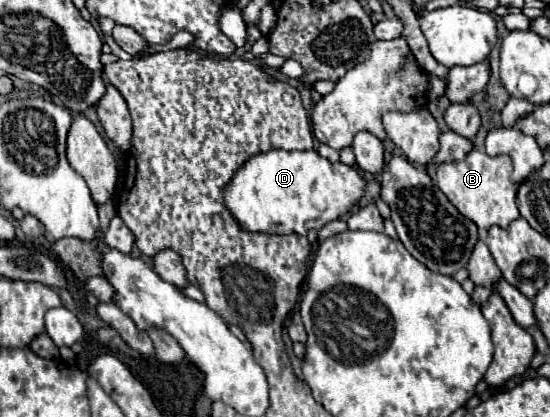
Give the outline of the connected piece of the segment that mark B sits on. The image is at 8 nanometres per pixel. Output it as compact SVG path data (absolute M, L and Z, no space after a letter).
M472 150L462 160L440 164L436 172L438 172L438 188L458 208L458 212L470 218L480 230L488 230L494 224L498 224L500 228L506 228L512 220L520 216L516 208L518 186L510 178L512 174L510 156L500 154L492 158L486 152Z

